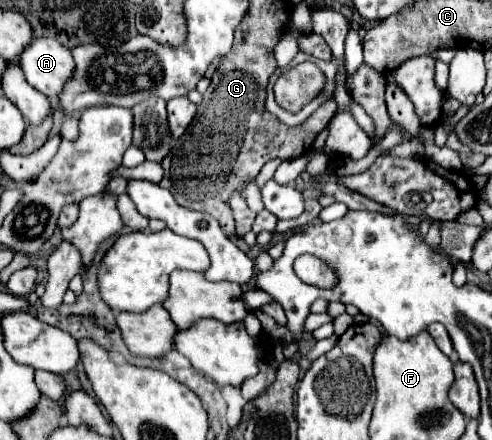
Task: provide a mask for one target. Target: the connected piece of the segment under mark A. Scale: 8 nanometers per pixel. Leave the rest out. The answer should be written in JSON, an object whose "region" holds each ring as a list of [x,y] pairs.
{"region":[[[33,39],[19,55],[19,65],[31,87],[47,97],[57,97],[71,77],[73,57],[57,39]]]}

